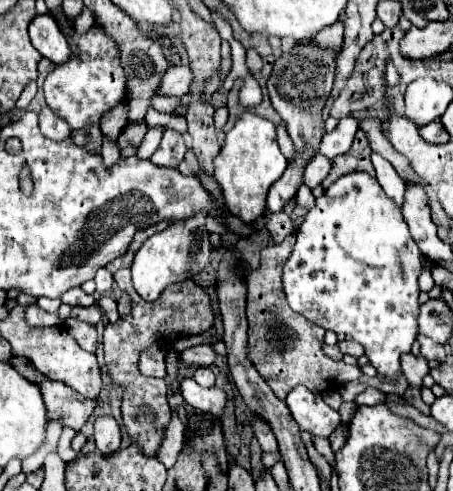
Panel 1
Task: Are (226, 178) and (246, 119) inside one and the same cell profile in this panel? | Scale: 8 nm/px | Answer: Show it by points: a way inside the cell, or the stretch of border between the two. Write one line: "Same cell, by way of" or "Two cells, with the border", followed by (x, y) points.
Same cell, by way of (233, 147)

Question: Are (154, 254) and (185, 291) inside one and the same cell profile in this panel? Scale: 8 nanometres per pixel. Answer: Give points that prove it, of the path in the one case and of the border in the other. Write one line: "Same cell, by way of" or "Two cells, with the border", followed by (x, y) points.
Two cells, with the border (130, 268), (133, 288), (135, 288), (139, 296), (142, 296), (149, 302), (154, 302), (159, 298), (167, 286), (191, 279)

